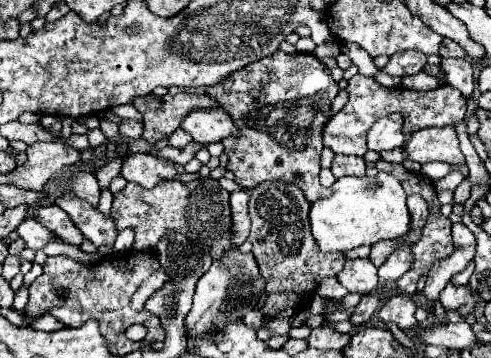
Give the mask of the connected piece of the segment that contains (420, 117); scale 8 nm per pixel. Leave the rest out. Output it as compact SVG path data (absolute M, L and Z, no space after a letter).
M355 75L349 79L347 93L349 93L347 105L325 125L325 131L323 131L323 143L331 147L333 153L343 153L343 155L363 157L367 153L369 127L375 123L375 119L385 117L389 113L403 115L401 131L405 135L411 135L413 131L419 131L425 127L455 125L467 113L467 97L463 97L459 89L449 85L441 85L433 91L413 91L405 87L383 87L373 77Z

